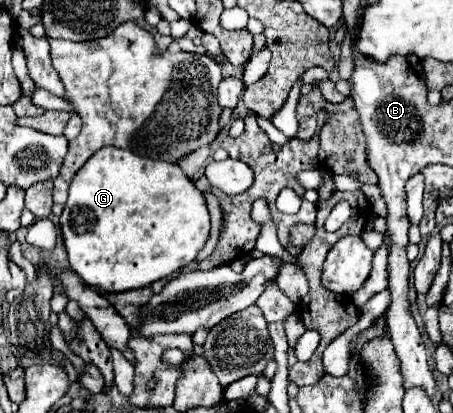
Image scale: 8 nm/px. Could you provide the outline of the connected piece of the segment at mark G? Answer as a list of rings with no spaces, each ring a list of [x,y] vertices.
[[[105,146],[95,152],[73,176],[69,200],[59,216],[59,224],[73,272],[77,272],[87,286],[101,292],[123,292],[151,286],[155,280],[171,276],[197,258],[211,230],[205,198],[181,172],[179,164],[141,158],[131,150],[115,146]]]

